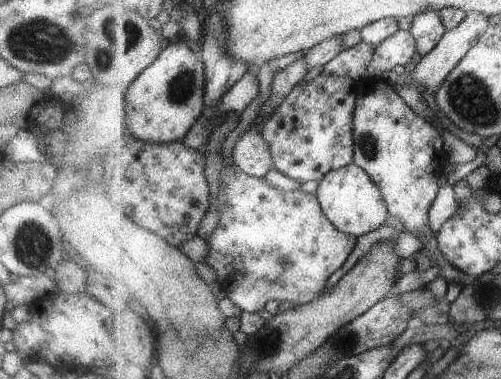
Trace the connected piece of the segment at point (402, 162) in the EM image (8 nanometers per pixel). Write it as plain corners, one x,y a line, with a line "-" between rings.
391,77
358,80
355,91
358,100
353,122
356,141
353,162
360,165
379,185
391,216
398,219
407,231
423,236
423,252
432,265
440,269
439,275
448,283
459,282
466,286
476,277
466,274
443,255
439,242
428,227
428,210
440,188
440,172
449,162
444,137
399,95

